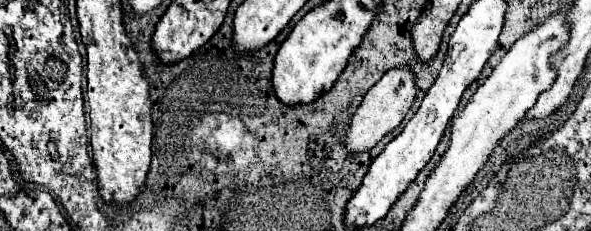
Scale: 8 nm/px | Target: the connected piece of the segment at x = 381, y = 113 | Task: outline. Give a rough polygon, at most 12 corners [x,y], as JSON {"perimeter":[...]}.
{"perimeter":[[408,68],[388,70],[344,136],[348,154],[372,150],[414,102]]}

